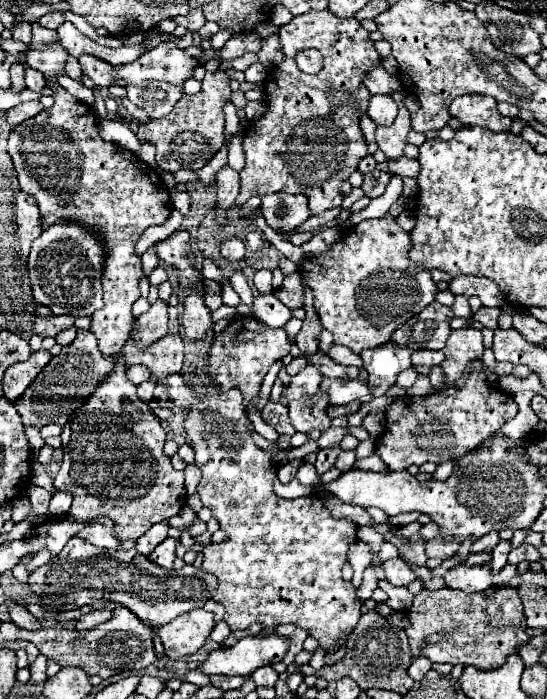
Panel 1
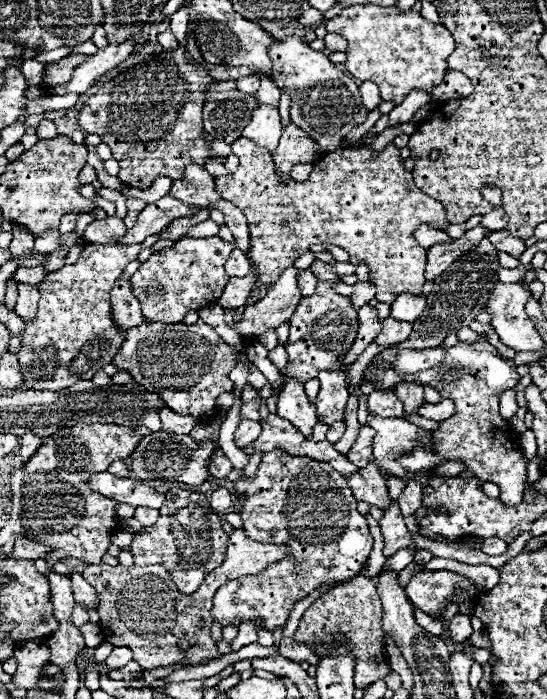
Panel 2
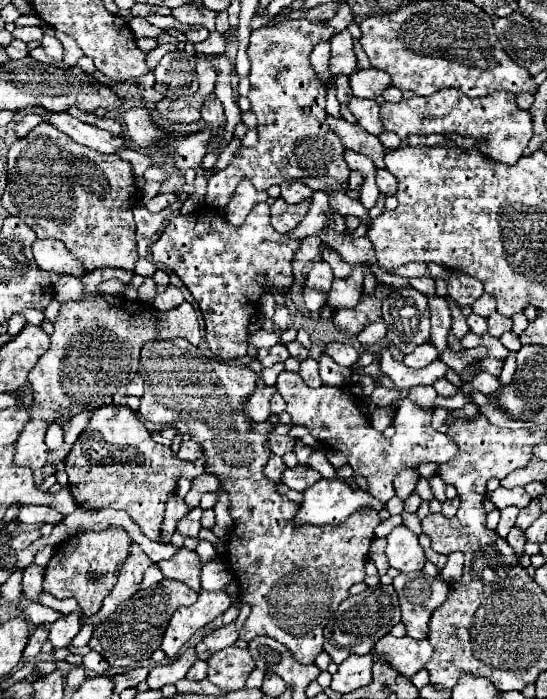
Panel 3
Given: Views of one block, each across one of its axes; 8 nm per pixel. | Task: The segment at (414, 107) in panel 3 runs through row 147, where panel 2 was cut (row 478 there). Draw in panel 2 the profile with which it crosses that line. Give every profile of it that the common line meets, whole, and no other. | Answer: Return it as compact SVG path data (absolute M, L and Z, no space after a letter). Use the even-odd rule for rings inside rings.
M484 334L474 344L458 342L452 348L432 348L420 352L400 352L400 356L418 358L424 364L432 364L432 372L442 372L442 398L450 398L456 406L454 416L441 422L438 430L430 432L434 448L414 448L398 458L398 464L410 472L432 470L446 462L462 462L466 470L472 470L478 480L490 480L500 486L500 502L506 506L518 506L526 486L528 460L514 448L514 432L498 412L498 398L504 390L514 388L520 380L516 364L502 358L498 350L488 342Z

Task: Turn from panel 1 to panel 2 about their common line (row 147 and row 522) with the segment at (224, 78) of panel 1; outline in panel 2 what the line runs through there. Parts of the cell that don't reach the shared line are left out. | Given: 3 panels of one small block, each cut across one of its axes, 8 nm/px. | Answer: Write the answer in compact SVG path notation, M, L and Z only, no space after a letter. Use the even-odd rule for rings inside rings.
M172 488L166 494L156 524L146 526L142 532L134 534L130 552L134 554L134 564L156 562L166 566L178 590L190 596L200 588L206 574L224 562L226 546L228 534L222 530L222 518L212 512L208 498L198 492Z

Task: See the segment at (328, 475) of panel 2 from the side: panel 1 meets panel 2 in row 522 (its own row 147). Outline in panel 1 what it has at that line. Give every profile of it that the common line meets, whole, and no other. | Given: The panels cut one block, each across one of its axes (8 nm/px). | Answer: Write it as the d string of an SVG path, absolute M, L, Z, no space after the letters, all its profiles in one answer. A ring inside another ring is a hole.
M330 10L294 16L290 24L280 28L280 44L286 58L264 84L268 112L244 134L246 168L240 172L236 206L254 194L288 192L308 196L312 214L318 214L342 206L344 196L352 190L348 176L358 168L358 160L368 156L360 116L368 110L370 92L362 78L378 66L380 56L356 18L336 18ZM304 48L322 52L324 66L318 74L298 70L294 56Z

